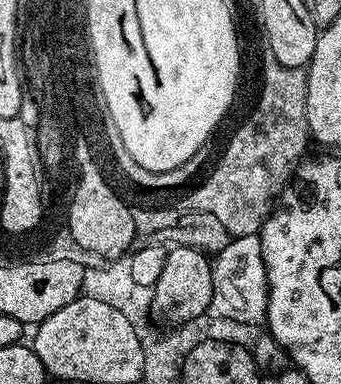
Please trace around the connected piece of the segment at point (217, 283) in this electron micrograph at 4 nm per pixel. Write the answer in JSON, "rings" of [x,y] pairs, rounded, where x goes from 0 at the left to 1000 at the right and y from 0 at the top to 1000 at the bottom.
{"rings":[[[757,612],[695,615],[622,674],[622,784],[616,818],[630,833],[677,831],[686,841],[760,841],[780,826],[786,742],[768,667],[768,628]]]}

